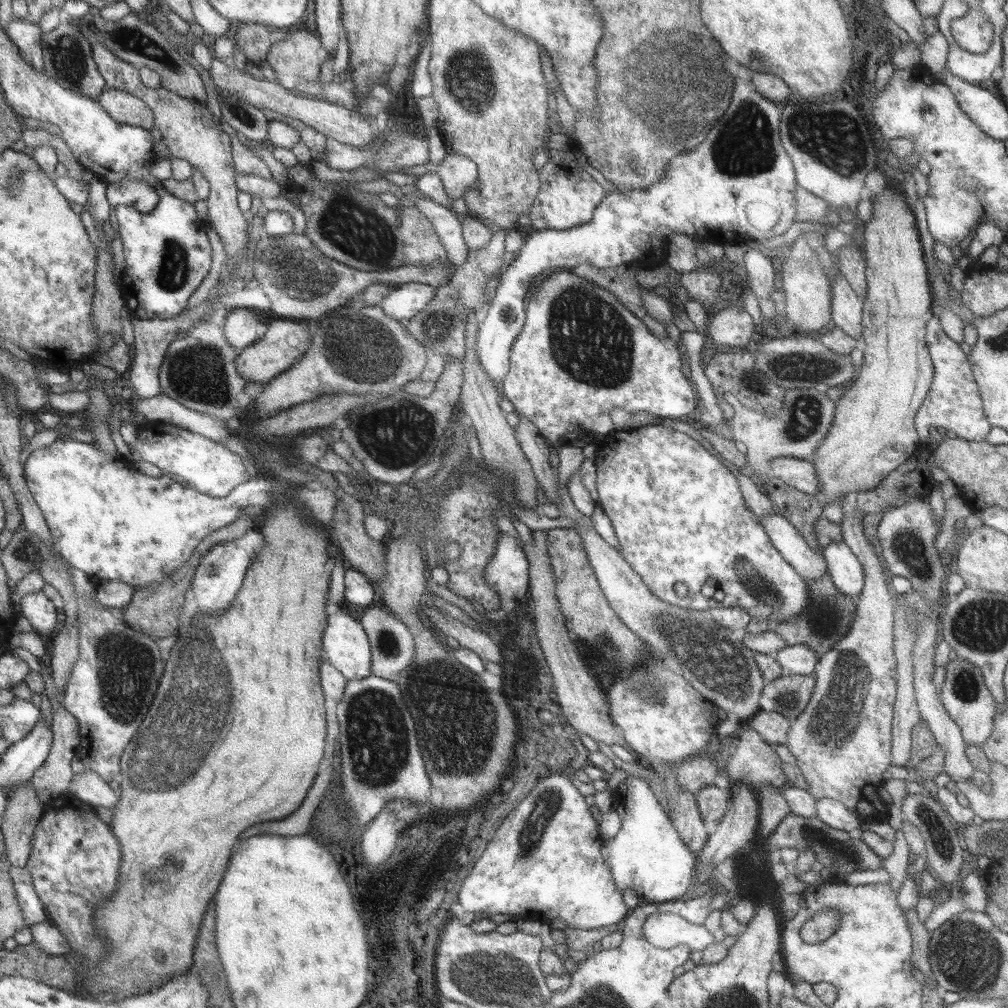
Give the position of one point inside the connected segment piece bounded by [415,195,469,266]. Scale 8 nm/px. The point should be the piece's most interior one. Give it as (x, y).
(447, 221)

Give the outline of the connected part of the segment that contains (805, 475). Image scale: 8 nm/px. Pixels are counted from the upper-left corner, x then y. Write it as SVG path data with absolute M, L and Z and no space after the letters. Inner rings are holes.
M780 457L770 461L771 478L782 479L786 484L801 490L803 493L817 496L821 484L817 470L812 461L792 457Z

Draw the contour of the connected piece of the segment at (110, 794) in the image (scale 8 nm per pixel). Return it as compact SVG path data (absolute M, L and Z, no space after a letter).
M93 770L74 774L74 779L70 782L69 793L94 808L104 807L114 810L119 800L108 783L104 782L100 775Z

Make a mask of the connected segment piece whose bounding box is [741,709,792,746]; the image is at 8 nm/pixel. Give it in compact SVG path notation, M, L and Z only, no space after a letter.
M763 709L758 711L752 718L741 722L741 728L750 728L760 733L760 736L773 746L785 744L788 738L788 731L791 719L776 711L766 712Z

